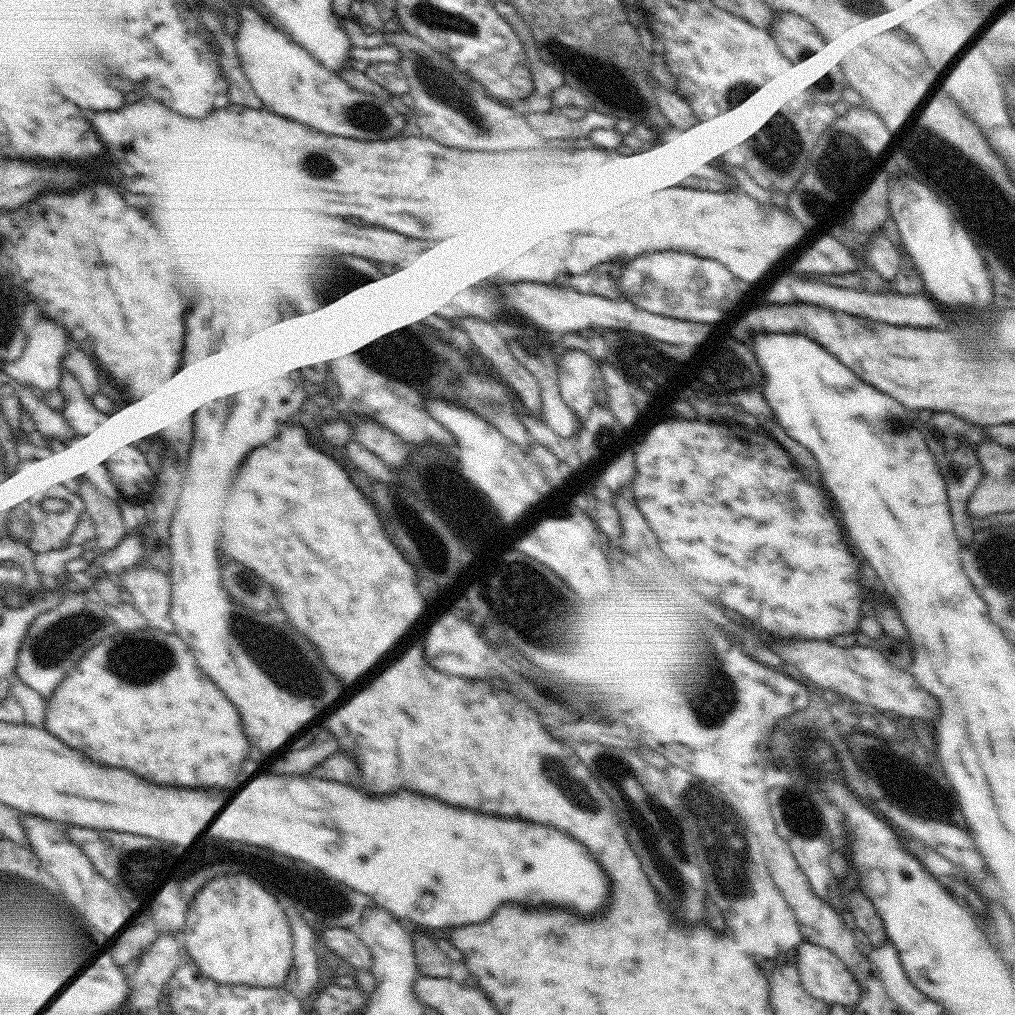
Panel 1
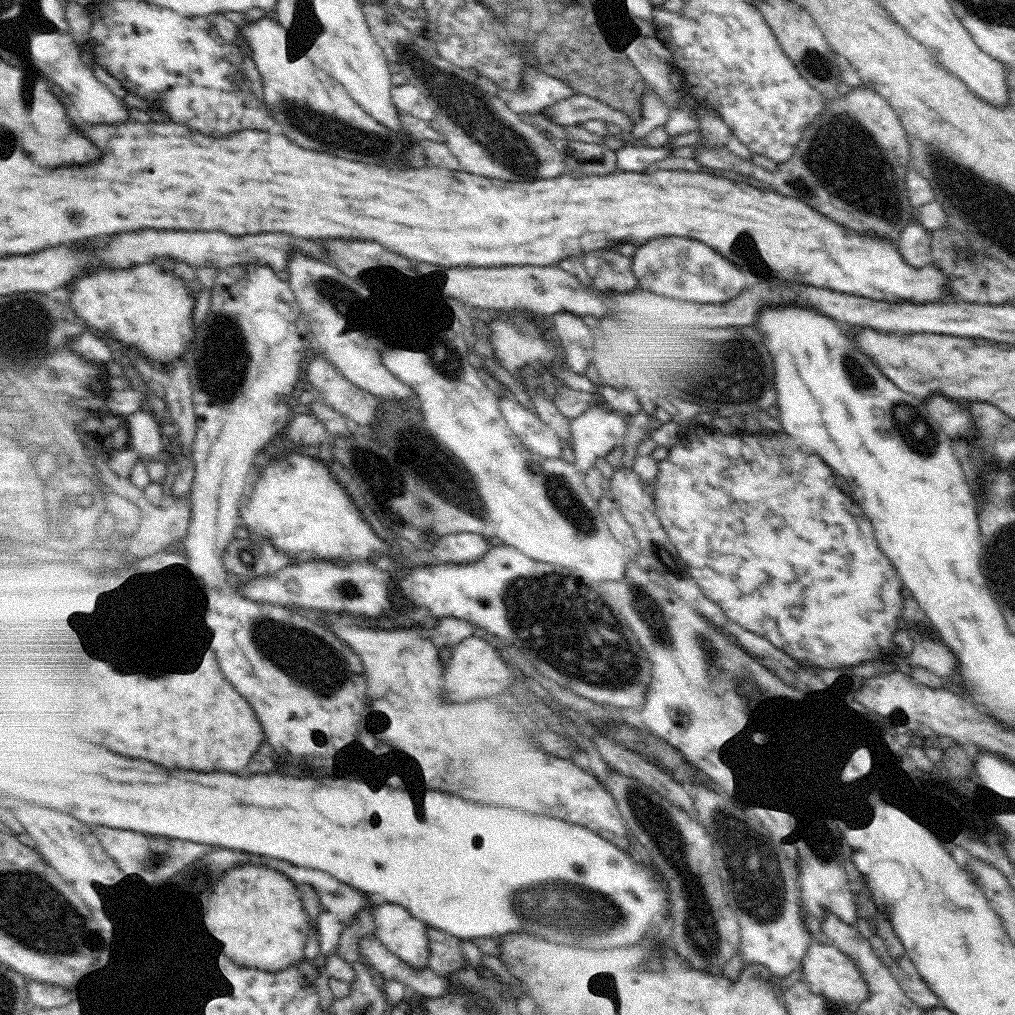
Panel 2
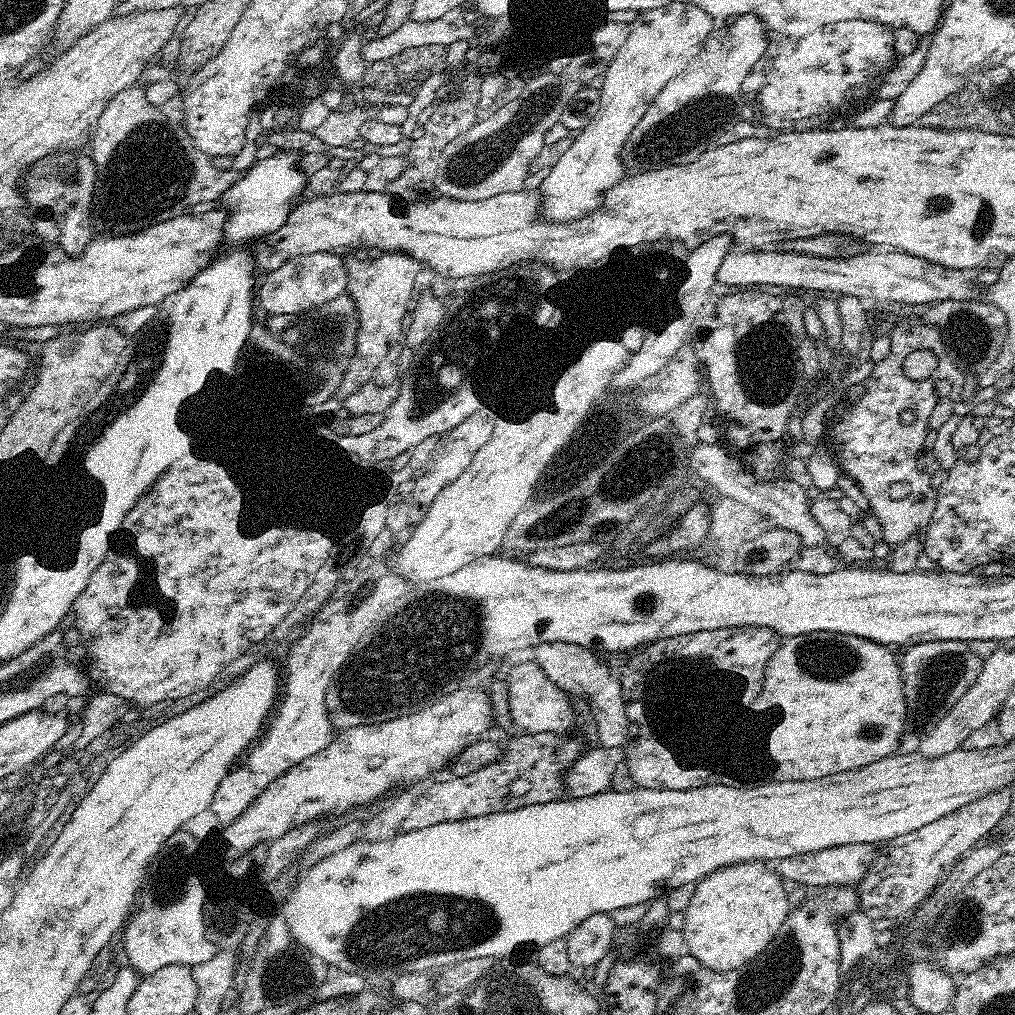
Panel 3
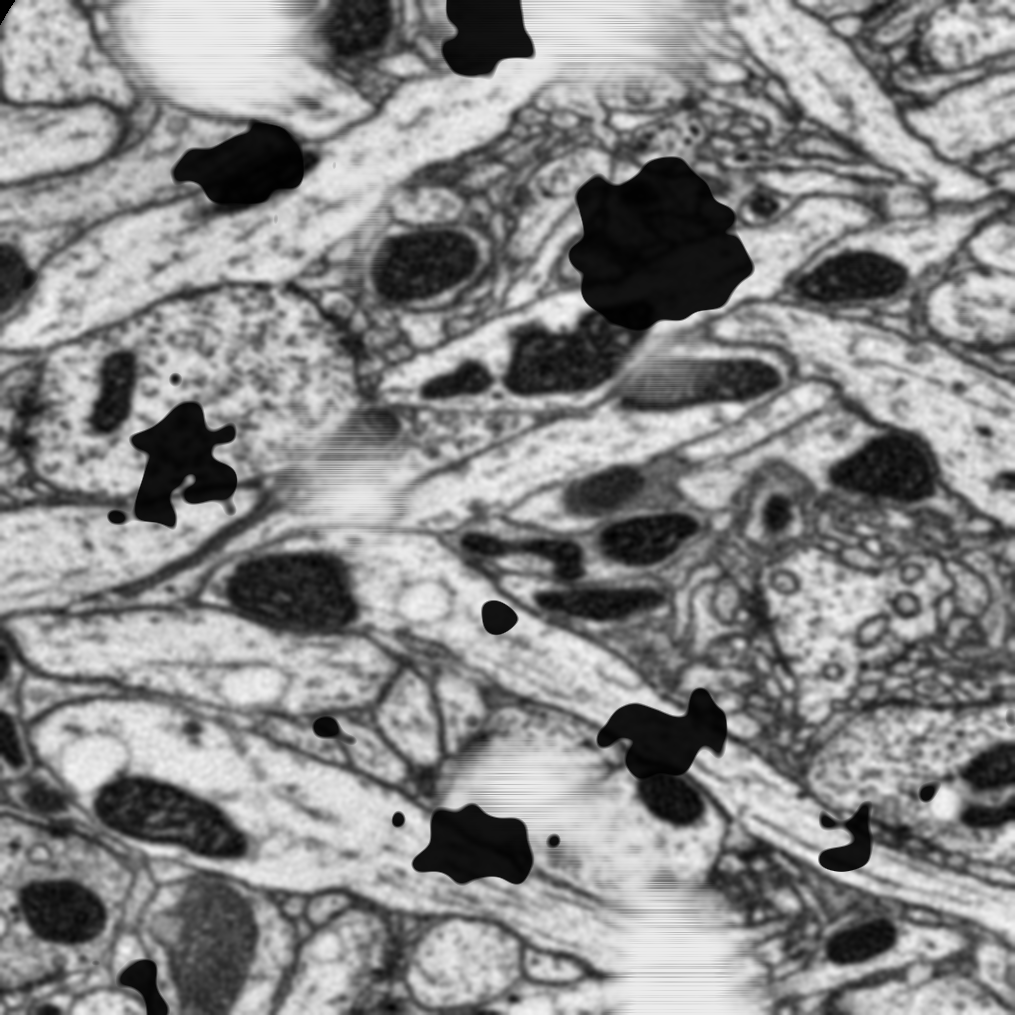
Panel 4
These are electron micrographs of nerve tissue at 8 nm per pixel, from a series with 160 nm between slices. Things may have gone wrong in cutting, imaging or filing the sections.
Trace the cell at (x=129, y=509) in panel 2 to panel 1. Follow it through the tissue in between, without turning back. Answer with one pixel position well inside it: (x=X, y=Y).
(x=111, y=531)

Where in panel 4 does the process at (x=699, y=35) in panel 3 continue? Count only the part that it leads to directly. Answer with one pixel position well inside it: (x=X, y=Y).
(x=568, y=348)

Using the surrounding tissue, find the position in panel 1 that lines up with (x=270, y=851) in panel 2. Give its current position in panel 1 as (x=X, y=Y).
(x=274, y=863)

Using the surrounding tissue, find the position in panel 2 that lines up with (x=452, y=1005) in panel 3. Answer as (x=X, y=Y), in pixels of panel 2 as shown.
(x=562, y=1005)

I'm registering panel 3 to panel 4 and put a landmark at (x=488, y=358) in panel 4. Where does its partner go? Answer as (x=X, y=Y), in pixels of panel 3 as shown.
(x=411, y=391)

